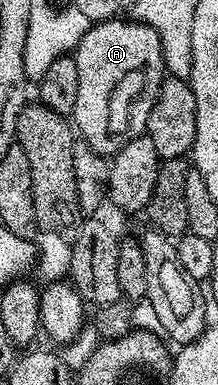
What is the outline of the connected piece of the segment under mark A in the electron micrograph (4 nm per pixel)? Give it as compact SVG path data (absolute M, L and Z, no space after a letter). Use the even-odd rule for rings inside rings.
M124 19L95 21L72 54L79 73L72 122L77 133L103 156L114 155L126 141L145 131L158 87L168 74L158 33L148 24Z

